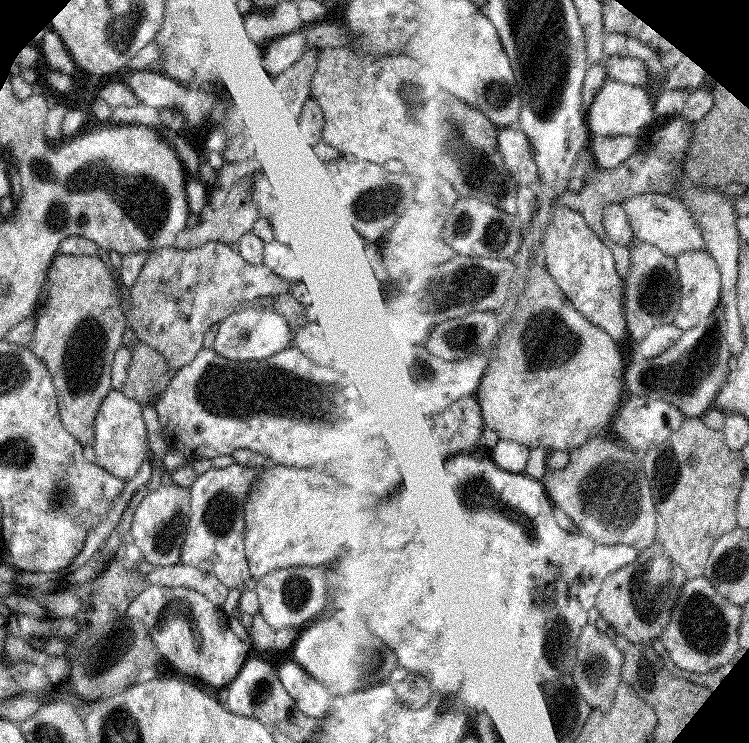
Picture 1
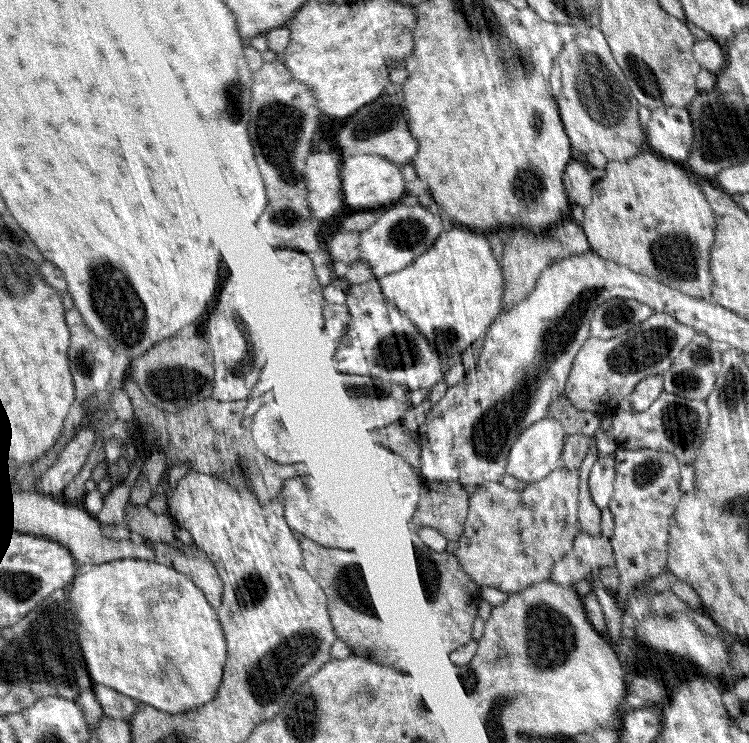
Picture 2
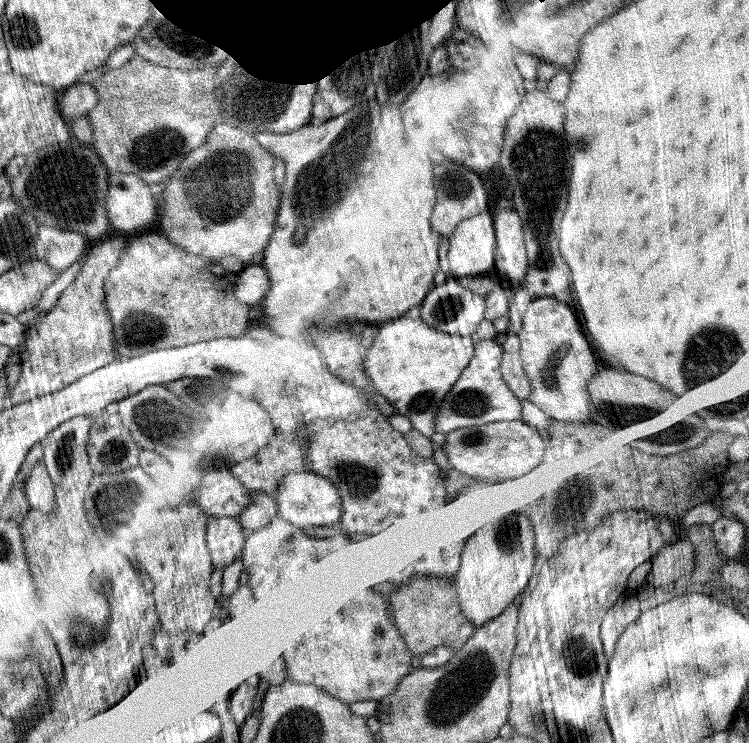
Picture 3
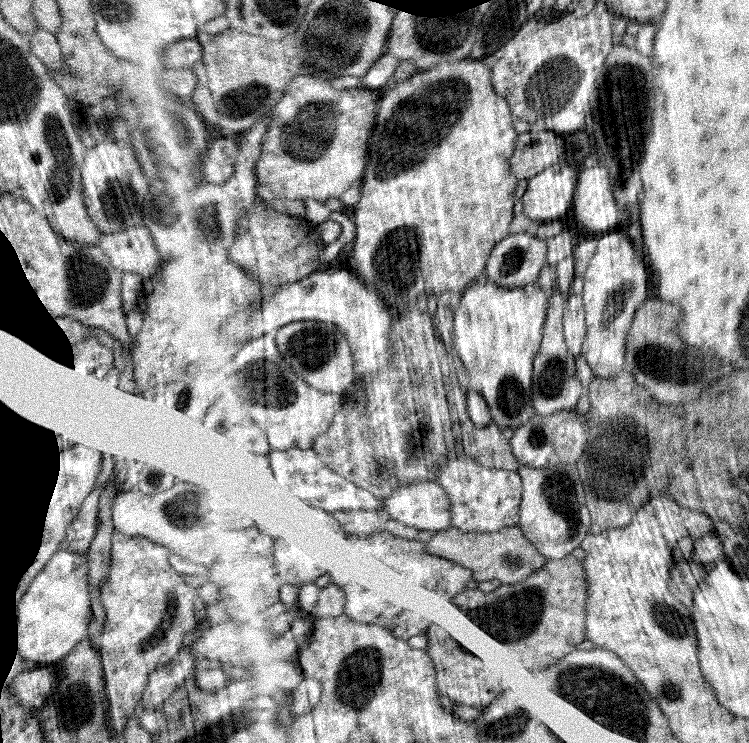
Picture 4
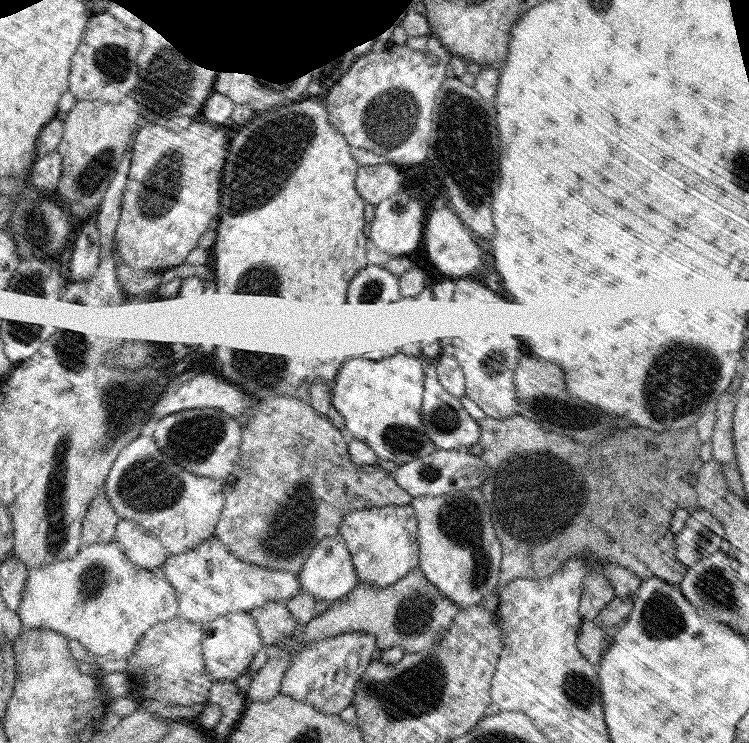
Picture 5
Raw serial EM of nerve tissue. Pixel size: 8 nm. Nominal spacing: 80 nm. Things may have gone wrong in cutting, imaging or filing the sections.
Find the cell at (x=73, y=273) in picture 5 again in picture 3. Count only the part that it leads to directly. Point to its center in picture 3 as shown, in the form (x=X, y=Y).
(x=131, y=205)

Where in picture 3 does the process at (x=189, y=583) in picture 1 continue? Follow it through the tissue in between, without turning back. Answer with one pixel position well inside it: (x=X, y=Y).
(x=512, y=371)

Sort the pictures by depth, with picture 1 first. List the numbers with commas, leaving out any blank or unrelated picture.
1, 2, 3, 4, 5

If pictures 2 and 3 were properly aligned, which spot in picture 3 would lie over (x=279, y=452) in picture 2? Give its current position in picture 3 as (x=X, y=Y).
(x=514, y=465)

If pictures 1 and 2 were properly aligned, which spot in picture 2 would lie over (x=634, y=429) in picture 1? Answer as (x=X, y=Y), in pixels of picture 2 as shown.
(x=656, y=132)

